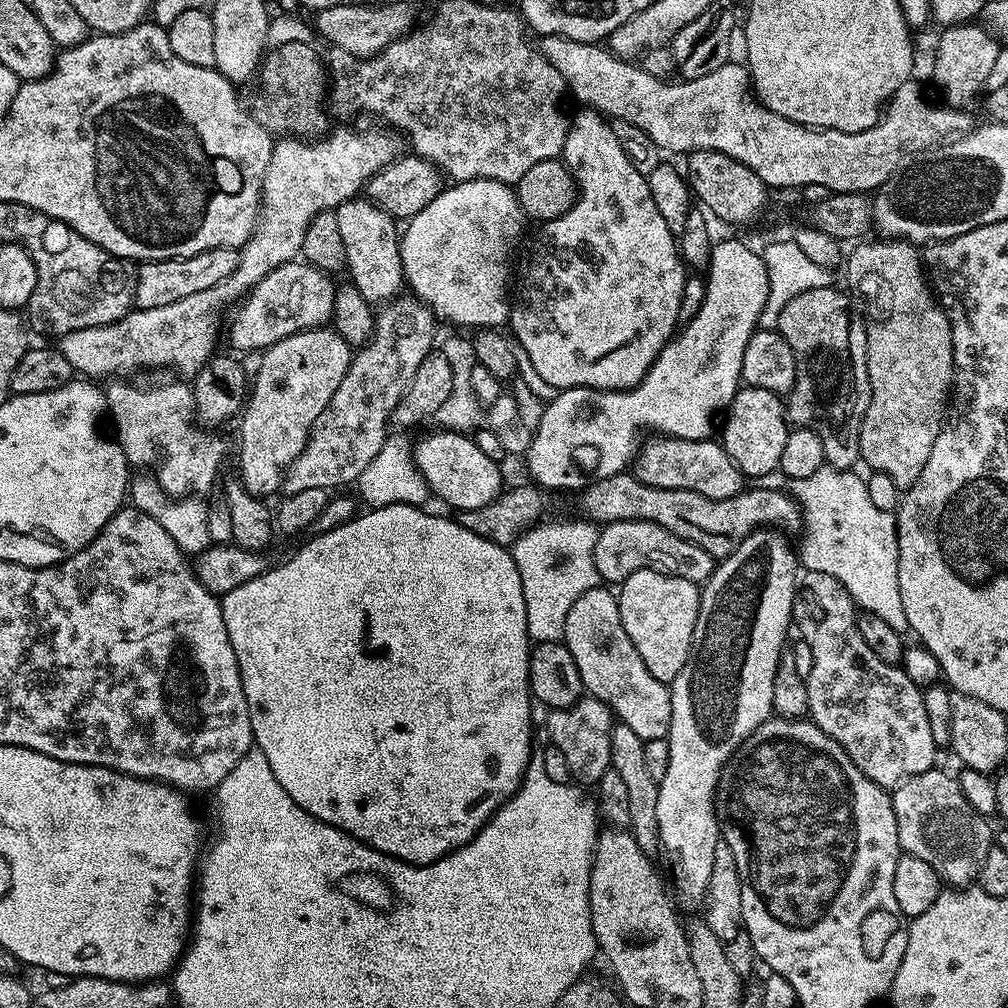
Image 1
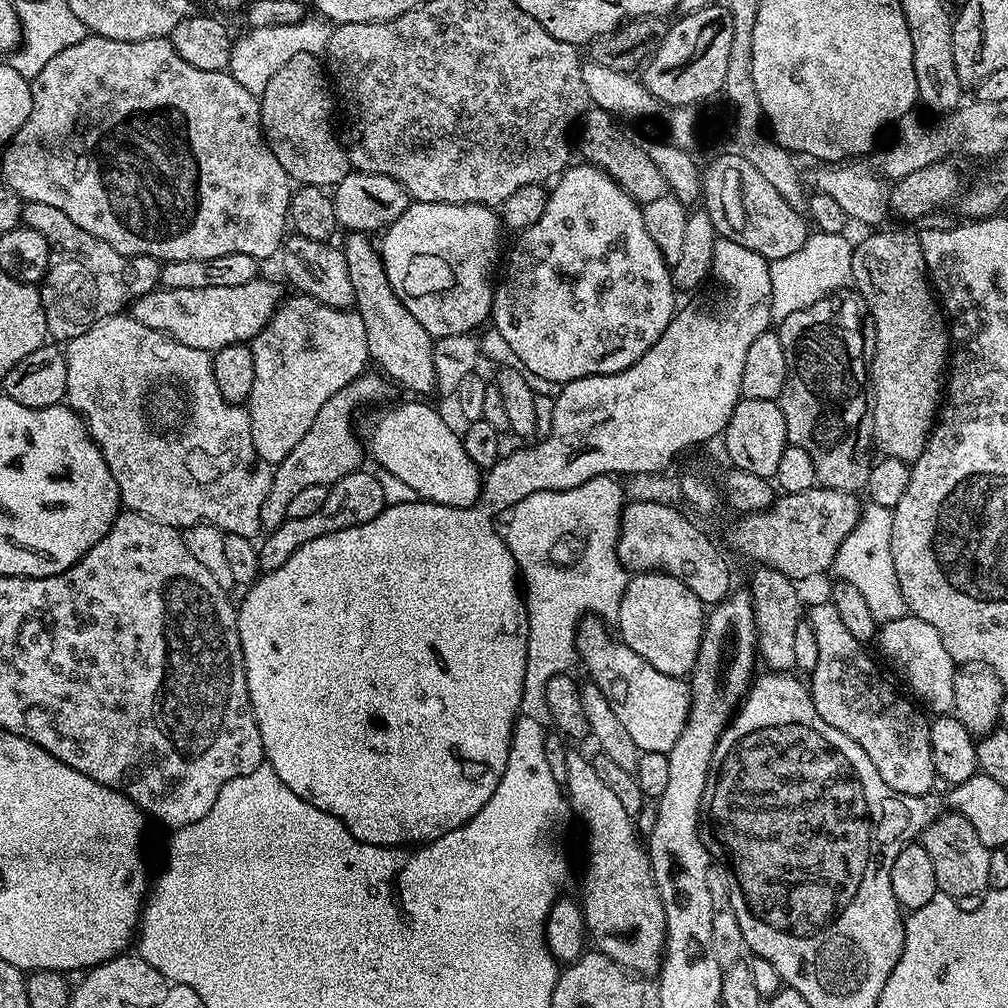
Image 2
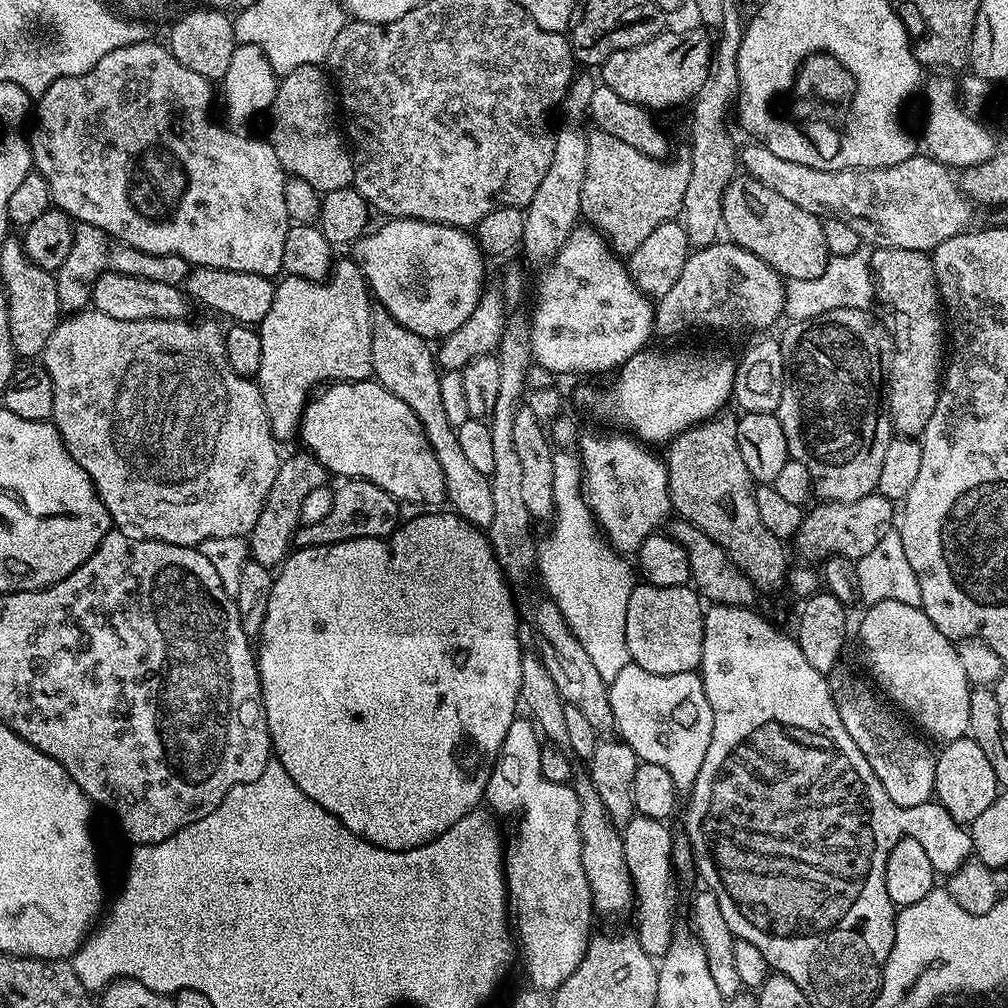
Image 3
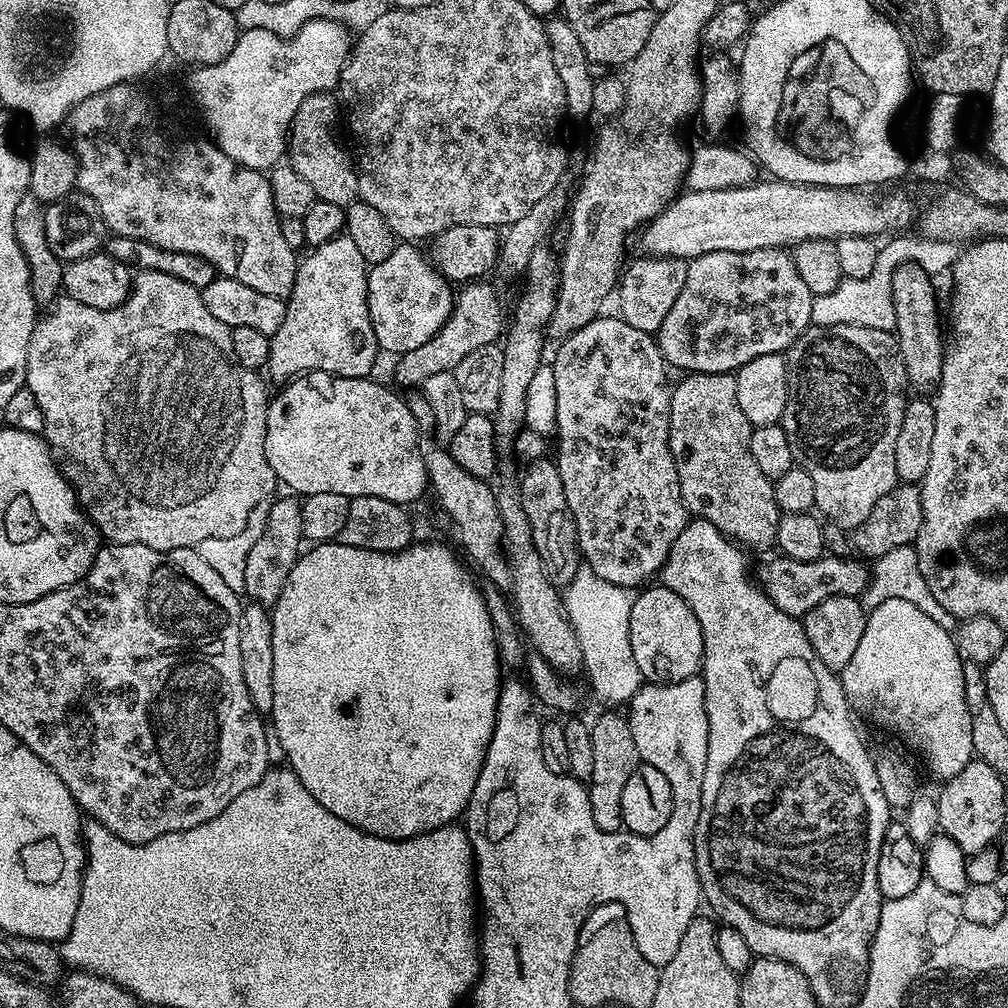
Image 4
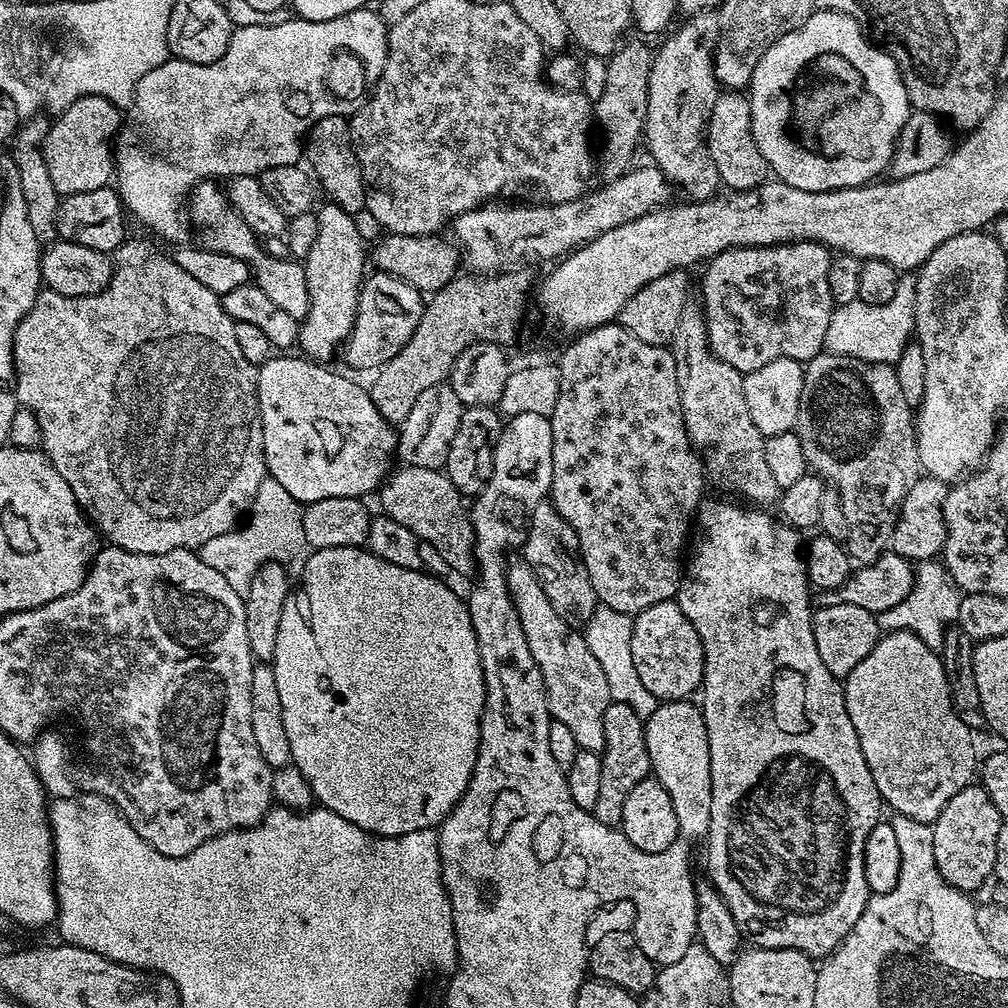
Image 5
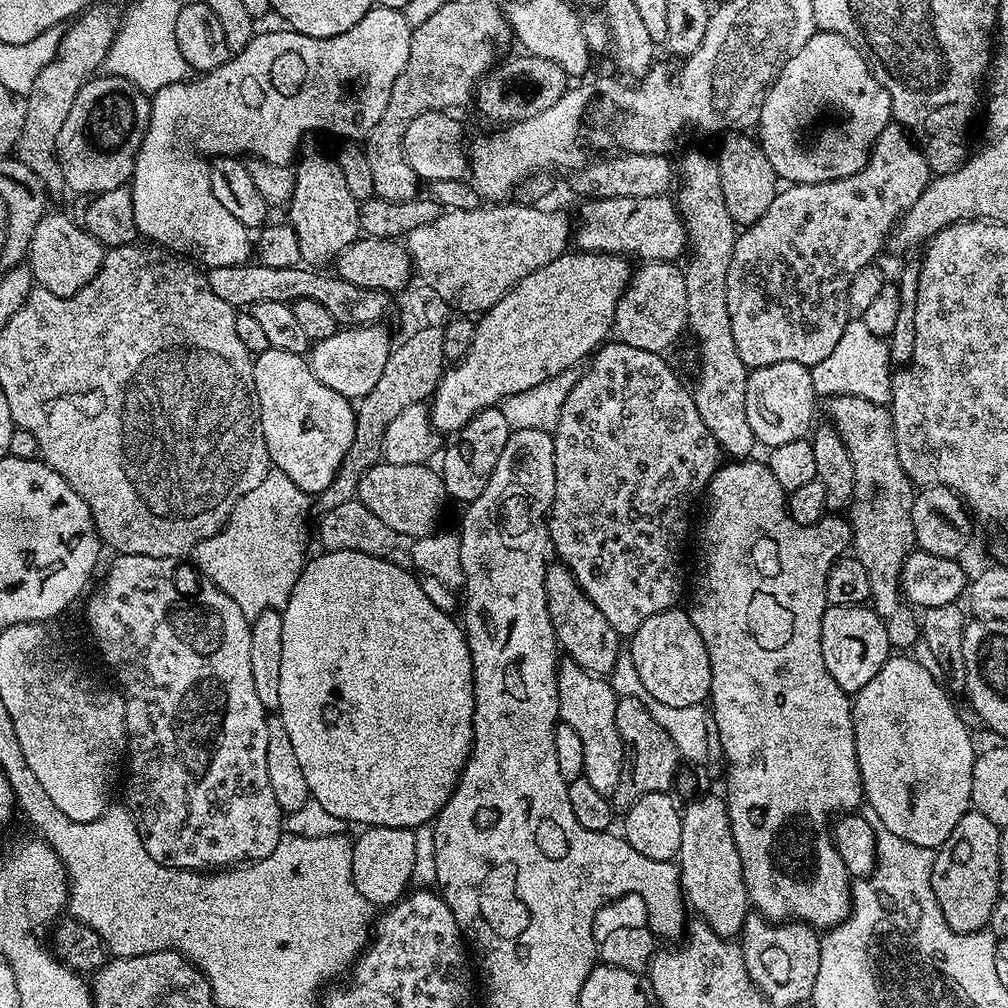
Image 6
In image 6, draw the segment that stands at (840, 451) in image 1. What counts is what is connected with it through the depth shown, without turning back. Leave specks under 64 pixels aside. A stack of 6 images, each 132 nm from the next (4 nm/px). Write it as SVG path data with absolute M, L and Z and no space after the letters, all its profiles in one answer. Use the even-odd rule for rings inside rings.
M833 396L827 401L828 416L842 438L854 466L854 494L846 516L852 525L851 551L866 566L870 577L870 604L886 626L888 643L893 649L908 650L917 643L918 616L913 605L902 599L900 571L904 559L916 548L912 521L914 485L898 462L891 411L857 396Z

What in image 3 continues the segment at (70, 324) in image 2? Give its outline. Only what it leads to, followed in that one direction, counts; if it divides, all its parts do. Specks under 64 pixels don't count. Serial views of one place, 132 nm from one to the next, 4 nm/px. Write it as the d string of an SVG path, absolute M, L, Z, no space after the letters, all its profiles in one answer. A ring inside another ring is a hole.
M77 223L73 227L74 242L70 246L70 254L66 262L54 273L58 286L60 311L64 314L75 314L85 311L92 299L92 284L104 272L121 272L134 278L146 278L150 282L166 282L166 286L183 285L188 277L190 265L186 258L178 258L178 254L150 254L146 250L138 250L129 244L114 240L98 226Z

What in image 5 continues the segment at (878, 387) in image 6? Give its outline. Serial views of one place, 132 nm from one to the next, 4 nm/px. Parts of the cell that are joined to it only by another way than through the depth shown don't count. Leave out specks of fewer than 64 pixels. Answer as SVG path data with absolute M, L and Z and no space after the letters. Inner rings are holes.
M904 274L898 282L898 290L894 290L894 298L882 306L870 306L858 298L849 304L833 307L830 326L826 328L825 349L836 356L865 360L867 364L895 365L896 359L913 339L916 330L915 297L916 277Z

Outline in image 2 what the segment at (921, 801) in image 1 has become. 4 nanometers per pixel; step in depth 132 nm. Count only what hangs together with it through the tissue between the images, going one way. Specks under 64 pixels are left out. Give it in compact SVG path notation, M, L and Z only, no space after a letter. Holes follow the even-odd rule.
M955 810L945 811L936 817L922 833L922 843L930 862L934 862L937 889L957 902L967 896L979 897L988 888L990 878L990 849L978 838L978 830L970 826L965 816Z

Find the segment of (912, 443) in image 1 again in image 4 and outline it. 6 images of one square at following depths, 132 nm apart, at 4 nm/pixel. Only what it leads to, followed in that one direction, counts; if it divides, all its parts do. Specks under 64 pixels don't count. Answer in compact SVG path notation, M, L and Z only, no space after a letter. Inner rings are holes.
M900 264L892 275L892 301L894 302L894 314L896 315L896 327L894 335L900 346L900 357L904 363L904 375L907 383L916 388L935 389L940 383L944 354L946 351L946 336L940 333L940 308L936 305L936 288L932 285L933 277L926 270L922 270L919 264Z

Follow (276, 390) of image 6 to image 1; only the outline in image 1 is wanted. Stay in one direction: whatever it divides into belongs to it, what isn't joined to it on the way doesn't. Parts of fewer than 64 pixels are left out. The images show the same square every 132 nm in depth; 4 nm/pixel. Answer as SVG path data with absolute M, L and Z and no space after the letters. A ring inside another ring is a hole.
M435 430L416 444L417 468L428 482L429 493L441 496L450 507L460 512L478 510L500 495L501 465L478 450L475 439L463 432Z

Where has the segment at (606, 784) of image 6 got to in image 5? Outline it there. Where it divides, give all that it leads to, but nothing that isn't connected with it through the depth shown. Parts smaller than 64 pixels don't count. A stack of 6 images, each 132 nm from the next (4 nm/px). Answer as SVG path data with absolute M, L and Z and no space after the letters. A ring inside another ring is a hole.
M523 558L508 560L506 586L522 622L526 646L530 646L534 662L538 662L538 670L542 670L548 715L569 728L570 734L574 734L577 749L603 753L606 734L602 731L602 714L606 714L606 706L613 699L610 686L606 686L606 674L590 646L586 646L583 631L574 630L573 625L567 624L558 610L550 606L550 598L546 598L542 586L538 586L538 578L534 578L534 570Z

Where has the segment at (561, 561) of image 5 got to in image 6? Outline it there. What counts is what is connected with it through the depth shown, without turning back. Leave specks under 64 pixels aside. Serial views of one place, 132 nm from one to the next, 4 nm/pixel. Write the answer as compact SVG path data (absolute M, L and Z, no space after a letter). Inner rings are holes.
M559 562L549 563L544 569L544 585L548 599L548 613L556 631L556 642L564 648L567 657L585 668L587 672L597 674L611 673L616 660L622 654L622 637L606 622L606 614L590 602L590 598L578 586L574 574Z

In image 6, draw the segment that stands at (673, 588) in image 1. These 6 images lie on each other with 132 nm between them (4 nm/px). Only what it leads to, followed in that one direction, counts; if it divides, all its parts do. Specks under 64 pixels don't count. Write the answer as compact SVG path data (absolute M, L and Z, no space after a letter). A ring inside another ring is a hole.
M683 607L667 608L665 612L646 618L646 622L642 622L642 626L632 633L630 643L630 654L634 658L638 678L642 678L642 686L646 686L646 690L650 690L658 702L666 702L666 706L695 706L709 699L712 690L710 654L706 654L706 642L702 642L702 634L698 634L694 622Z

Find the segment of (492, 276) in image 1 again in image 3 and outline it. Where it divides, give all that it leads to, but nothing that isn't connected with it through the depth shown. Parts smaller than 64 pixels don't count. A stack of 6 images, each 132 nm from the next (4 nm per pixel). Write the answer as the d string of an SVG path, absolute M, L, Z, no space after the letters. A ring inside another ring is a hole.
M388 218L383 223L377 232L369 231L354 245L356 265L368 281L375 303L385 308L406 330L414 330L414 334L424 337L429 342L449 336L454 330L458 330L458 326L462 326L462 322L466 322L466 318L470 318L470 314L474 314L474 306L478 306L486 287L486 257L476 244L475 235L471 231L449 224L421 220Z

